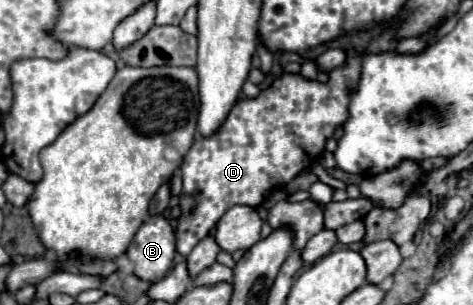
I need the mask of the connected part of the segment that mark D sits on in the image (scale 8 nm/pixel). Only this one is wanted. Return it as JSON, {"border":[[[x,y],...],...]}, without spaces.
{"border":[[[349,51],[349,61],[345,67],[333,69],[329,73],[329,83],[307,81],[301,75],[285,73],[283,77],[275,79],[273,85],[257,99],[239,99],[227,115],[219,133],[207,139],[195,139],[181,165],[183,193],[179,199],[181,217],[177,221],[175,243],[179,255],[187,257],[191,249],[199,243],[199,239],[203,239],[213,229],[213,225],[223,217],[229,207],[239,203],[259,207],[269,191],[283,189],[295,175],[299,175],[319,157],[319,153],[325,149],[325,139],[333,135],[339,123],[343,123],[343,109],[347,111],[347,87],[355,83],[355,75],[359,75],[359,53],[355,51]]]}

